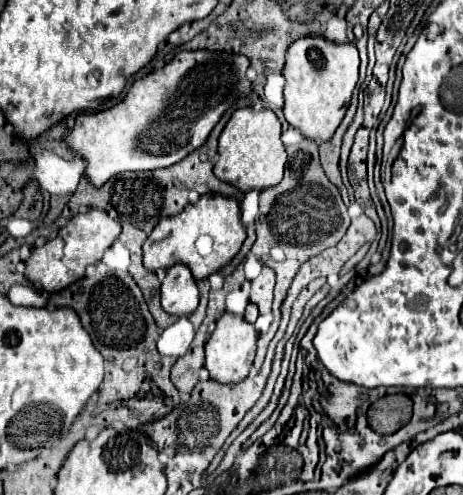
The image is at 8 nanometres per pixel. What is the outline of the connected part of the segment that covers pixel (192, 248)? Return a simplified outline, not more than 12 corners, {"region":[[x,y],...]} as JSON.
{"region":[[202,195],[160,219],[144,265],[206,279],[240,251],[238,199]]}

